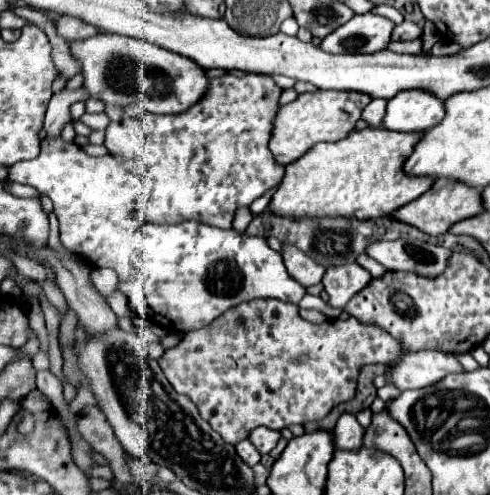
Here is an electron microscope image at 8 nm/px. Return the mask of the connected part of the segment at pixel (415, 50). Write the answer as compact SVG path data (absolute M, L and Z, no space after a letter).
M421 37L415 39L415 41L401 41L401 43L395 43L391 41L389 43L389 49L395 51L395 53L409 53L409 55L419 55L423 51L423 41Z

